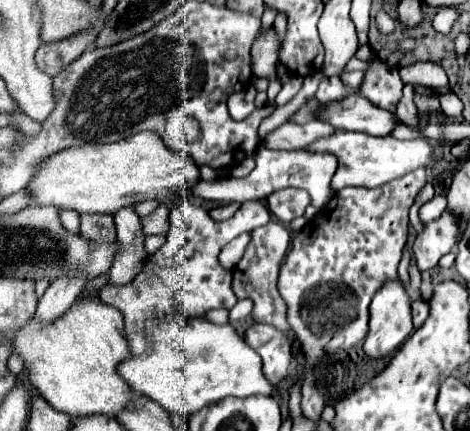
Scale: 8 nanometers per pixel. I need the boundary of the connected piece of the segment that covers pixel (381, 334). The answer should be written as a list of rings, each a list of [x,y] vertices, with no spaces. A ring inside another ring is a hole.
[[[398,279],[382,283],[382,287],[378,289],[378,293],[374,295],[374,299],[370,303],[370,333],[364,341],[364,351],[368,353],[368,357],[372,357],[372,359],[388,357],[414,331],[410,305],[412,305],[412,299],[410,299],[406,287]]]

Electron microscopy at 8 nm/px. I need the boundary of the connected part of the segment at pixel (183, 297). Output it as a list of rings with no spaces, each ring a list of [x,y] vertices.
[[[246,201],[242,203],[242,207],[236,211],[236,215],[228,221],[214,221],[206,209],[198,207],[198,205],[190,205],[190,203],[182,203],[178,207],[174,207],[170,211],[170,231],[166,235],[166,243],[148,257],[148,261],[144,263],[142,271],[134,277],[134,281],[130,281],[128,285],[106,285],[100,289],[98,297],[102,303],[116,307],[122,315],[124,315],[124,323],[126,323],[126,337],[130,343],[130,351],[132,355],[144,355],[150,349],[150,343],[146,341],[146,331],[148,331],[148,323],[152,319],[162,319],[166,315],[174,315],[174,313],[186,313],[192,309],[192,315],[204,315],[210,309],[232,309],[232,305],[238,301],[236,295],[232,293],[230,287],[230,271],[226,271],[220,263],[218,263],[218,253],[222,251],[222,247],[226,243],[230,243],[236,235],[240,233],[250,233],[252,229],[266,225],[270,221],[270,211],[266,209],[266,205],[262,201]]]

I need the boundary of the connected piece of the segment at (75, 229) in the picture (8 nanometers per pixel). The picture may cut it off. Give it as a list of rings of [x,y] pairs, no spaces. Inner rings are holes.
[[[60,209],[60,219],[62,225],[70,231],[70,233],[80,233],[80,215],[72,209]]]

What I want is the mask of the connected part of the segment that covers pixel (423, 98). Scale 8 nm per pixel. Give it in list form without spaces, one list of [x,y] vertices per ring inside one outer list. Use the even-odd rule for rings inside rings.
[[[432,89],[434,95],[424,95],[424,93],[416,93],[414,95],[414,103],[418,107],[420,113],[430,113],[430,111],[438,111],[440,109],[440,89]]]

